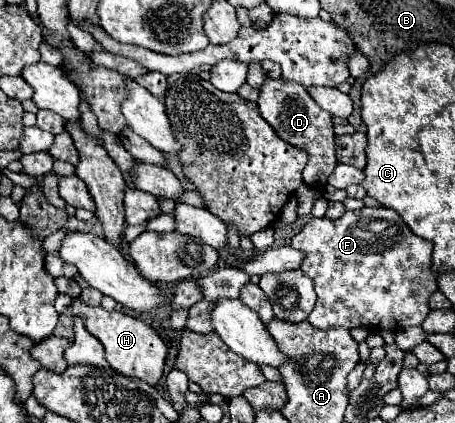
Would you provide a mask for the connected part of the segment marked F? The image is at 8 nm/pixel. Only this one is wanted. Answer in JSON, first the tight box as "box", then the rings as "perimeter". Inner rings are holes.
{"box":[291,207,437,331],"perimeter":[[[365,207],[339,219],[311,219],[293,237],[291,247],[305,253],[301,271],[315,283],[317,305],[307,317],[319,329],[373,327],[399,331],[421,325],[429,315],[429,297],[437,291],[431,269],[433,245],[417,237],[397,211]]]}

